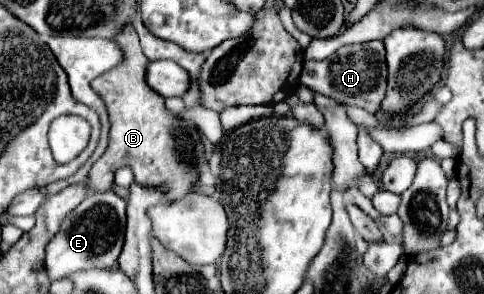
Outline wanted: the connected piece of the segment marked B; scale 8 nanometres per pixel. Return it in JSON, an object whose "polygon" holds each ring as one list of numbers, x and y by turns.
{"polygon":[[123,26,123,34,115,38,119,50,123,50,121,66,107,70,91,82,93,90,103,98,111,122,109,146,101,160,97,160,87,178,89,192,111,190,115,171,129,166,135,172,135,180,141,186,167,186,167,200,179,200,191,192,191,186,197,182,197,162,203,158,203,146,195,142,197,130,181,126,181,120,165,110,163,96,155,94,145,84,145,66,147,58,141,52,139,38,133,26]]}

